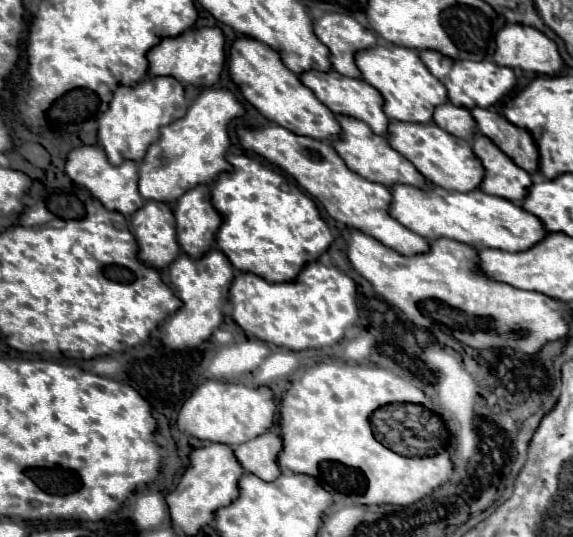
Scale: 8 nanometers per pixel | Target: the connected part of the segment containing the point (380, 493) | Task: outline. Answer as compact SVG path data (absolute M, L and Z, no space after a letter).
M322 362L312 368L308 368L296 382L292 382L290 390L282 396L280 404L280 426L282 426L282 438L284 438L284 450L278 456L278 466L282 470L292 470L296 474L308 474L314 476L328 492L340 492L346 494L352 504L398 504L398 506L410 506L424 496L432 494L440 484L444 484L452 472L452 454L436 454L436 456L424 456L424 458L406 458L400 456L386 446L382 446L370 428L370 414L386 404L394 402L414 402L422 404L434 412L440 412L440 406L432 404L426 394L410 384L408 380L392 374L386 368L376 366L350 366L344 362Z

